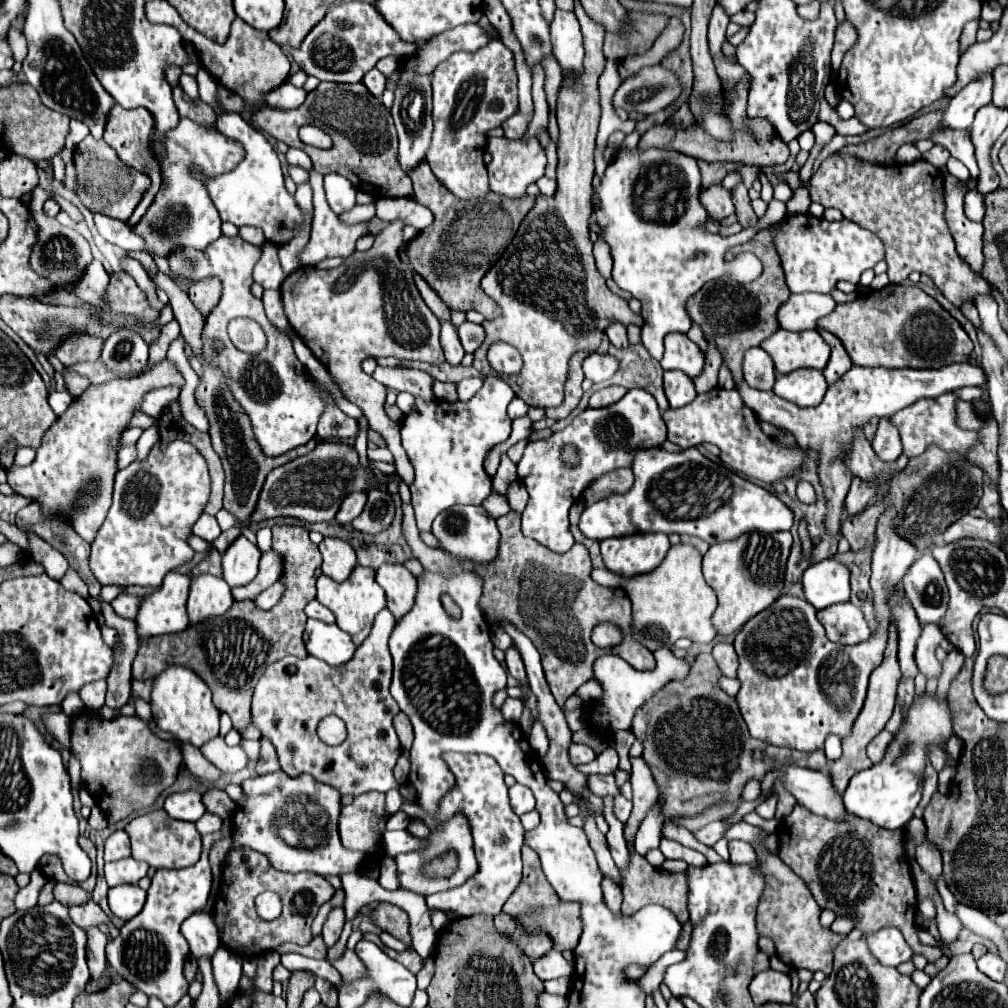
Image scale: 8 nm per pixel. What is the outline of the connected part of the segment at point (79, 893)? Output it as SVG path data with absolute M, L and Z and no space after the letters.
M60 882L54 888L54 896L56 896L58 902L62 902L66 906L80 906L80 904L92 900L92 896L86 890L82 890L80 886L76 886L76 884L60 884Z

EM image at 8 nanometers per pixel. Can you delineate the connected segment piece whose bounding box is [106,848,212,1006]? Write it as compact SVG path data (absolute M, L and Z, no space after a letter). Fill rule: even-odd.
M204 848L200 862L190 868L156 870L156 874L152 876L152 884L148 888L146 906L138 916L128 920L122 926L120 936L108 942L106 946L106 958L112 964L112 968L138 990L164 1000L166 1006L176 1006L178 1000L188 992L182 966L190 950L186 938L182 938L180 924L188 916L192 916L192 912L206 904L210 886L212 874L208 864L208 848ZM120 952L128 952L128 956L120 960Z

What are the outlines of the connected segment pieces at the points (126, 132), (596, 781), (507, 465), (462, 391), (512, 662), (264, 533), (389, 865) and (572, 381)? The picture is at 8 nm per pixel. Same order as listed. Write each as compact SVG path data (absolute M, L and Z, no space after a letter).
M114 104L114 108L108 112L106 126L104 126L104 142L116 150L118 158L120 158L124 164L128 164L130 168L134 168L134 170L138 170L138 172L144 172L144 174L150 178L150 182L152 182L152 184L150 184L150 190L144 192L144 196L142 196L142 200L138 202L136 210L134 210L132 216L126 220L128 226L136 226L136 224L138 224L138 220L140 220L142 214L148 210L148 206L150 206L150 202L154 200L154 194L158 192L158 186L160 186L160 178L158 178L158 172L154 170L154 162L150 162L150 152L146 152L146 142L148 142L152 130L154 130L154 116L152 116L146 108L126 110L126 108Z
M592 774L586 780L586 788L596 794L596 796L606 796L606 794L620 794L620 790L616 788L616 782L612 776L606 774Z
M506 452L502 454L500 458L500 466L498 466L498 472L496 476L492 478L492 488L500 494L506 494L506 488L512 480L516 480L516 464L512 464L512 460L506 456Z
M466 378L462 382L458 382L458 398L462 402L468 402L484 384L484 378Z
M510 646L506 650L506 666L508 666L508 672L528 690L528 682L526 682L526 672L524 672L524 662L520 658L520 652L516 646Z
M260 528L260 530L256 532L256 536L258 536L258 548L260 548L262 552L272 548L272 532L270 532L270 528Z
M385 856L380 860L380 885L387 890L397 890L400 884L396 878L396 864L392 857Z
M588 352L576 354L570 360L570 376L566 380L566 390L564 390L564 402L558 408L550 408L546 410L546 416L552 420L562 420L566 418L580 402L582 398L582 380L584 380L584 372L582 372L582 360L588 356Z

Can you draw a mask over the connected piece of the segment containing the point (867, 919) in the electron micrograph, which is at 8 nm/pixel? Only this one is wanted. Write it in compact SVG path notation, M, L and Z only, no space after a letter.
M796 804L776 834L780 840L778 856L806 882L820 908L830 908L838 916L854 914L856 928L864 934L874 934L882 926L894 926L902 932L914 954L922 954L928 962L936 962L942 956L936 946L924 946L916 936L914 912L918 898L904 850L904 830L882 830L850 814L846 822L830 822Z

